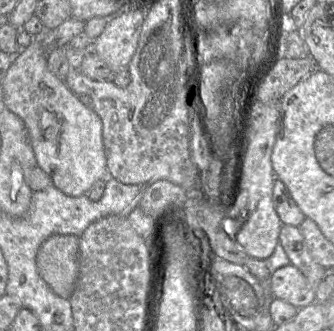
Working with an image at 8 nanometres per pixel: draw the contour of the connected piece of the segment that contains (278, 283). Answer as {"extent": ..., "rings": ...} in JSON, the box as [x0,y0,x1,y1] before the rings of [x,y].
{"extent":[263,264,315,309],"rings":[[[292,264],[273,271],[269,281],[263,283],[267,285],[273,297],[284,300],[298,309],[315,302],[315,288]]]}

